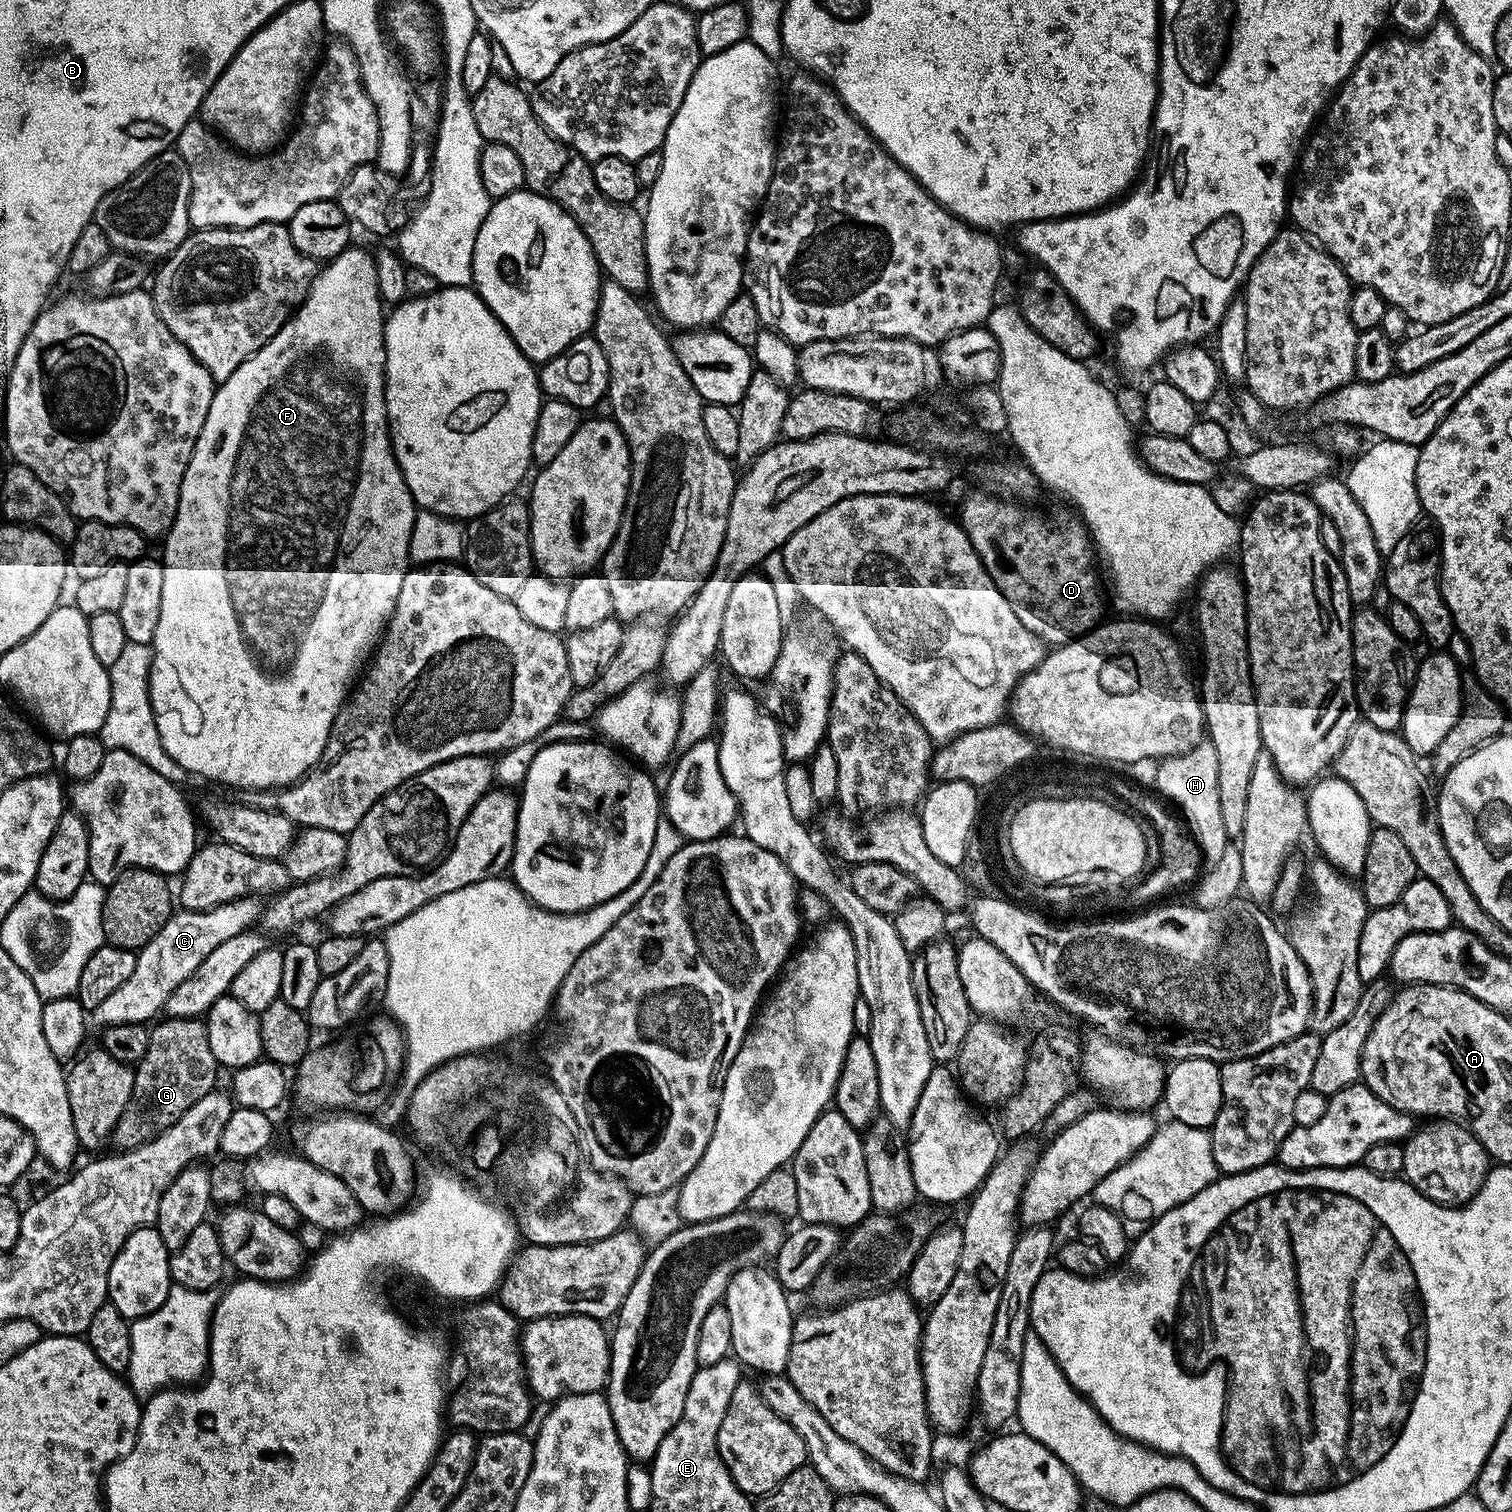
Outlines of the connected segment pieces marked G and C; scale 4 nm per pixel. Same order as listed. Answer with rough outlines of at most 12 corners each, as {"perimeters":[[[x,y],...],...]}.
{"perimeters":[[[164,1018],[112,1132],[120,1150],[217,1087],[203,1019]],[[255,896],[177,911],[130,979],[91,1009],[103,1030],[148,1024],[222,942],[259,921]]]}

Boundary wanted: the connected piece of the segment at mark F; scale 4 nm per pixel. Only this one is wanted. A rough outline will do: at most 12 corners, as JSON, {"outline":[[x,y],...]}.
{"outline":[[375,255],[219,381],[148,685],[193,777],[322,758],[410,570]]}

